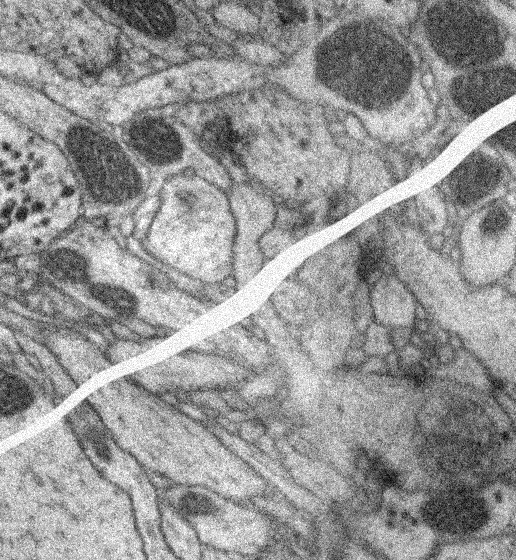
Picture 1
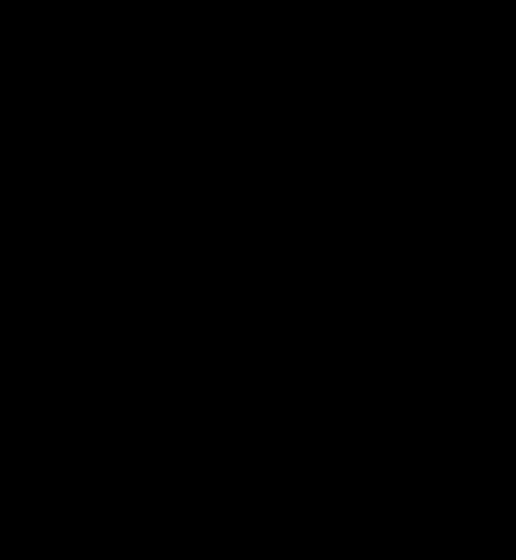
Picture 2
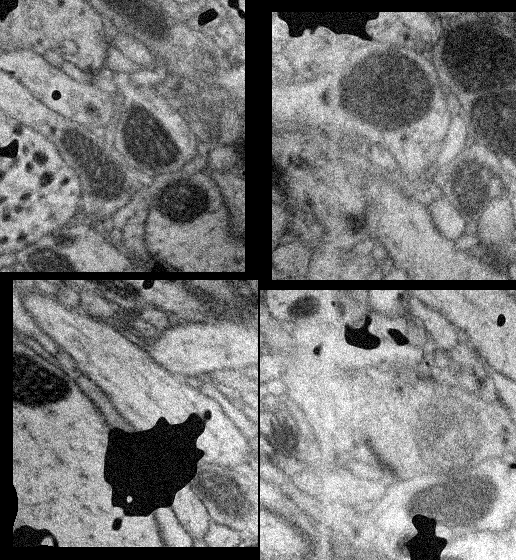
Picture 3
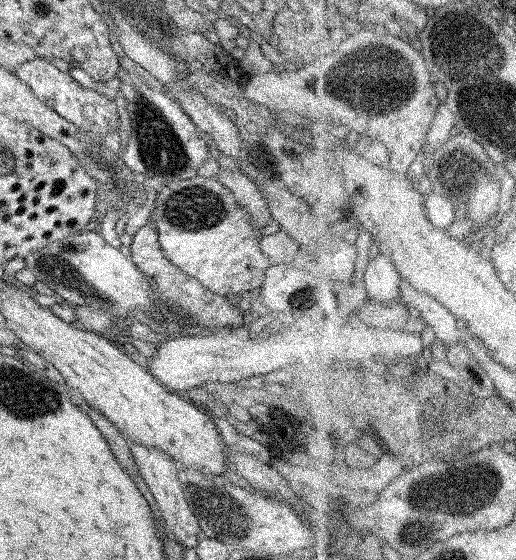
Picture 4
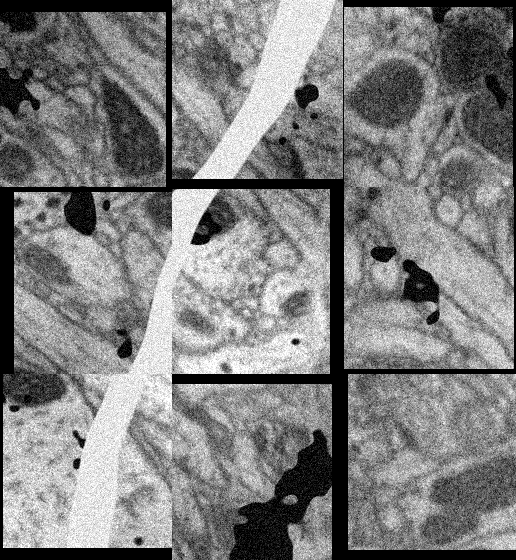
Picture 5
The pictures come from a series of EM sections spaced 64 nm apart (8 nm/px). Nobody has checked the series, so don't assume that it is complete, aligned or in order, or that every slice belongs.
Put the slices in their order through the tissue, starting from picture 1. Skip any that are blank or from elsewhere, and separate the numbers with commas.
1, 3, 4, 5

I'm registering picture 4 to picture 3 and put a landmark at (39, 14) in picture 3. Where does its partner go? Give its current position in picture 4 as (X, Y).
(52, 23)

